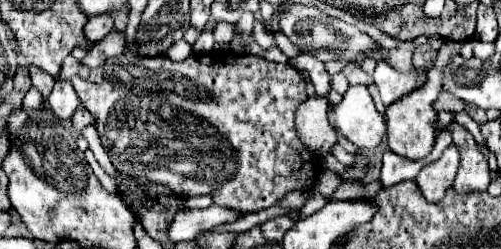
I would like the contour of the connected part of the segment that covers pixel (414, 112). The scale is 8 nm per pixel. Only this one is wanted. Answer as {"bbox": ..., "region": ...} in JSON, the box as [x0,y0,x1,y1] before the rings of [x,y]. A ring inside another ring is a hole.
{"bbox":[386,41,461,159],"region":[[[454,41],[444,42],[438,51],[437,60],[432,67],[432,75],[428,75],[428,81],[424,87],[416,89],[414,93],[408,93],[406,97],[400,97],[394,101],[394,105],[386,107],[386,125],[388,125],[388,145],[394,153],[406,157],[406,159],[422,159],[432,151],[434,139],[436,139],[436,125],[438,125],[438,111],[434,109],[434,101],[440,95],[442,89],[442,69],[461,51],[461,43]]]}

